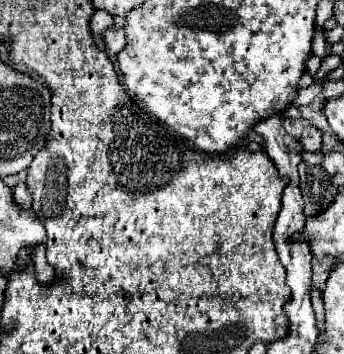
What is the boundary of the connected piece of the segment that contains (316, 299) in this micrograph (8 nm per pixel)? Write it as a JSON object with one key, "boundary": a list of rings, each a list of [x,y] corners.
{"boundary":[[[311,290],[311,302],[315,312],[317,329],[322,332],[324,330],[324,305],[321,294],[316,290]]]}

